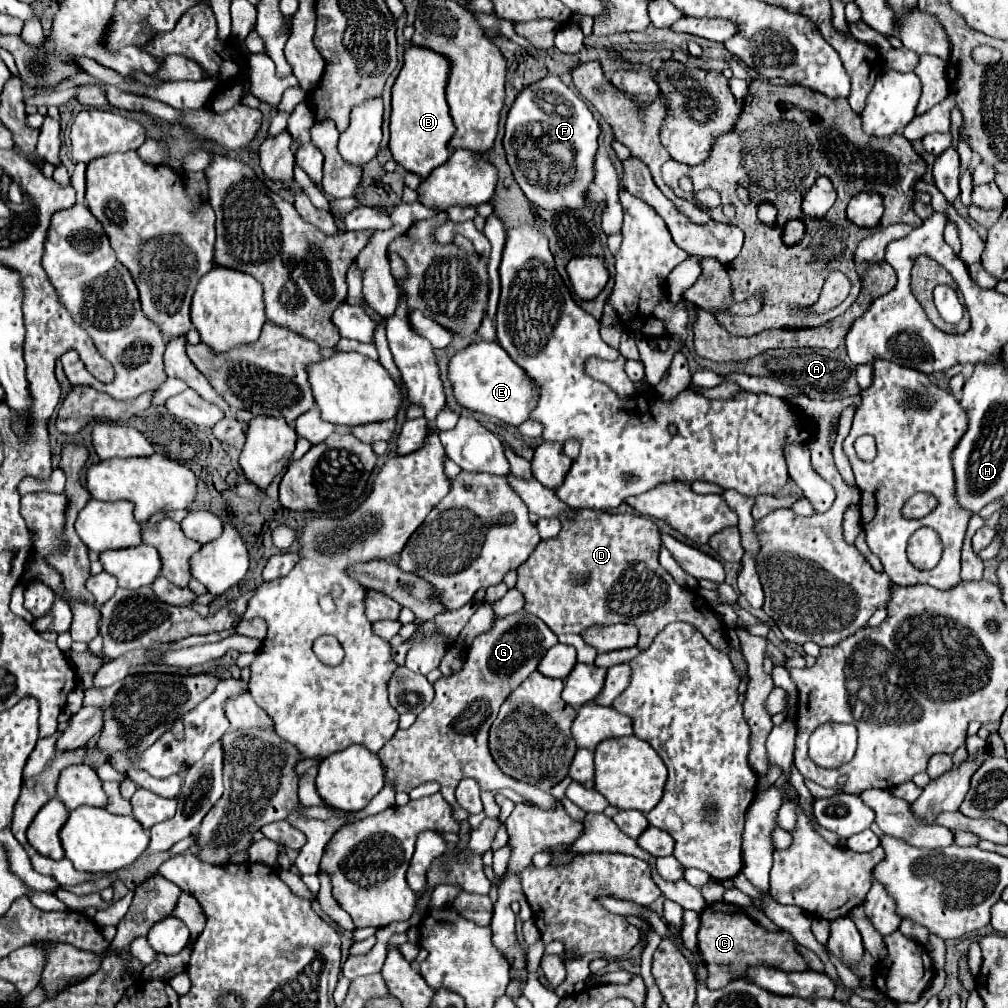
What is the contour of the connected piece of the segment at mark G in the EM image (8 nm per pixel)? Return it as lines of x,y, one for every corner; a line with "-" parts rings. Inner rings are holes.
515,612
507,618
497,618
495,626
477,636
467,648
465,668
461,672
439,678
435,686
433,702
417,716
411,728
397,730
393,738
377,752
381,766
385,768
385,782
393,784
395,792
411,792
425,782
437,782
443,798
453,804
457,820
465,820
467,812
455,802
455,788
461,780
473,778
481,788
511,788
523,798
551,808
557,804
549,792
541,792
531,784
513,780
497,768
489,752
489,728
497,718
499,706
505,698
537,668
541,654
557,644
557,636
547,624
527,612

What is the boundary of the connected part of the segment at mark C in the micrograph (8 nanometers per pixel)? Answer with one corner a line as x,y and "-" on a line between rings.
715,902
709,904
701,912
701,926
699,926
699,954
707,964
709,978
707,988
717,990
729,984
731,980
737,980
745,976
749,968
755,966
767,966
783,972
797,972
805,970
803,958
795,950
795,940
789,936
789,932
767,932
765,928
757,926
751,918
747,918
745,910
727,902

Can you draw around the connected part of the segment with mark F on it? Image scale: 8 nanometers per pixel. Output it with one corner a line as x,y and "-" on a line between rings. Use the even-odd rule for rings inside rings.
545,76
535,84
523,88
513,106
507,114
505,124
505,138
503,146
507,152
507,162
513,170
513,176
525,196
545,208
545,210
559,210
559,208
581,208
585,200
587,186
593,180
593,156
597,152
597,136
599,136
599,122
595,120
589,106
569,88
565,86
559,76

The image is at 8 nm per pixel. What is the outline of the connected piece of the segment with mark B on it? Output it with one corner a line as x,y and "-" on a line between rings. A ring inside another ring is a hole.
411,44
405,50
405,64
393,84
389,150
397,164
401,164
409,172
415,172
421,178
427,178
437,166
447,162
451,154
447,142
453,136
455,128
445,98
449,74
451,74
449,58
431,48

